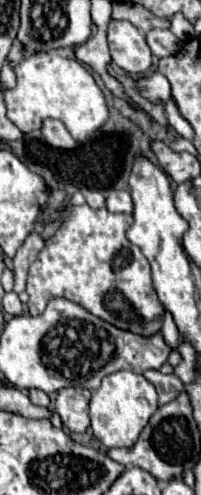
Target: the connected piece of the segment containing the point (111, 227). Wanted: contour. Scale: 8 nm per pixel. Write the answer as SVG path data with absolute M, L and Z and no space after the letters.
M87 204L73 206L69 218L59 228L57 236L49 244L45 244L39 258L29 266L29 276L27 276L29 314L31 316L43 314L51 298L67 298L83 306L87 312L95 314L97 318L103 318L105 322L119 326L119 330L131 330L133 334L143 334L143 336L159 334L163 326L165 308L151 286L151 268L147 258L125 236L131 222L133 222L131 214L113 214L107 208L93 210Z

